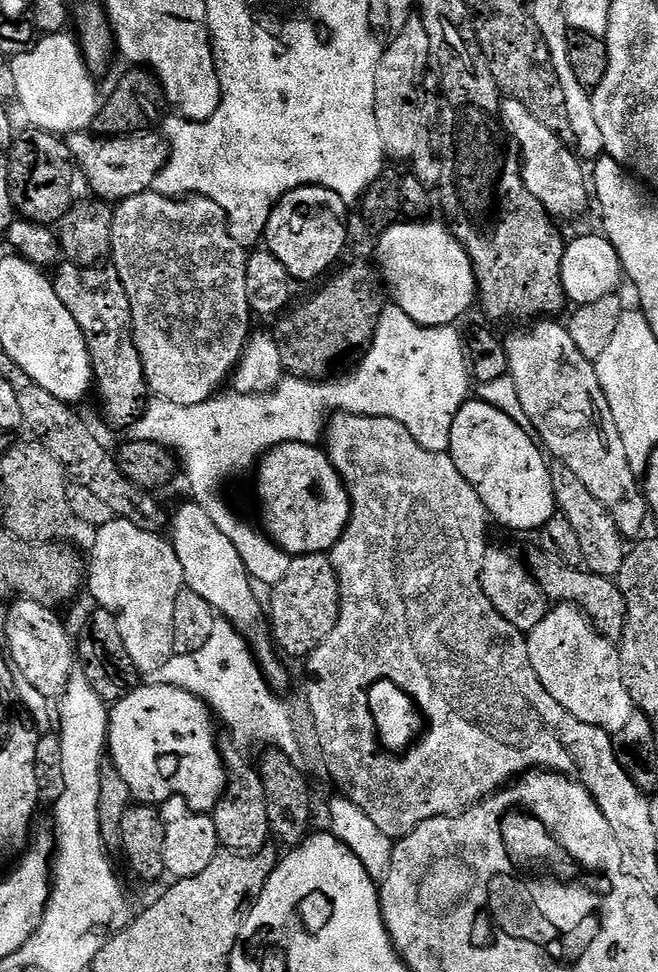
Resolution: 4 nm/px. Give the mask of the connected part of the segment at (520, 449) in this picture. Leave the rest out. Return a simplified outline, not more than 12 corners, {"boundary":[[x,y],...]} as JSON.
{"boundary":[[469,398],[447,450],[489,517],[516,532],[557,511],[541,445]]}

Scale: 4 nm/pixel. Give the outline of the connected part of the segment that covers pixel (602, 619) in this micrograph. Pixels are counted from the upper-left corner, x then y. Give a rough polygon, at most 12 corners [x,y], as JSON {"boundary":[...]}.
{"boundary":[[544,552],[526,556],[552,602],[573,604],[605,634],[623,633],[624,595]]}

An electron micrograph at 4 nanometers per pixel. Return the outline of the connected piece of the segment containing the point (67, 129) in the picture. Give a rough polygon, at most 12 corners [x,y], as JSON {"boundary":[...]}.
{"boundary":[[77,37],[10,60],[33,128],[89,131],[102,103]]}

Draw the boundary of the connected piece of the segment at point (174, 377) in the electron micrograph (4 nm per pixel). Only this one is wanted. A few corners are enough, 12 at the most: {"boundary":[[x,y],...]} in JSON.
{"boundary":[[210,198],[112,213],[151,395],[187,408],[234,364],[245,249]]}

